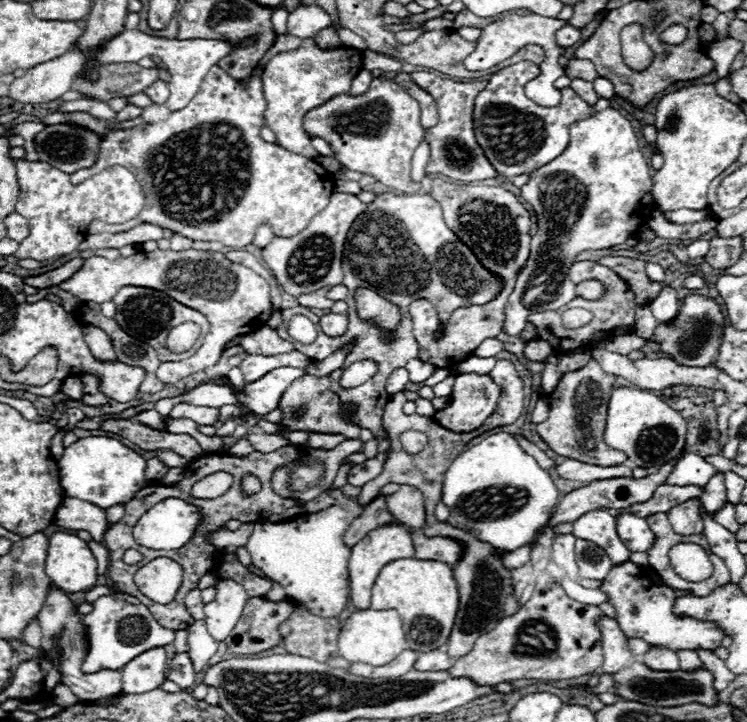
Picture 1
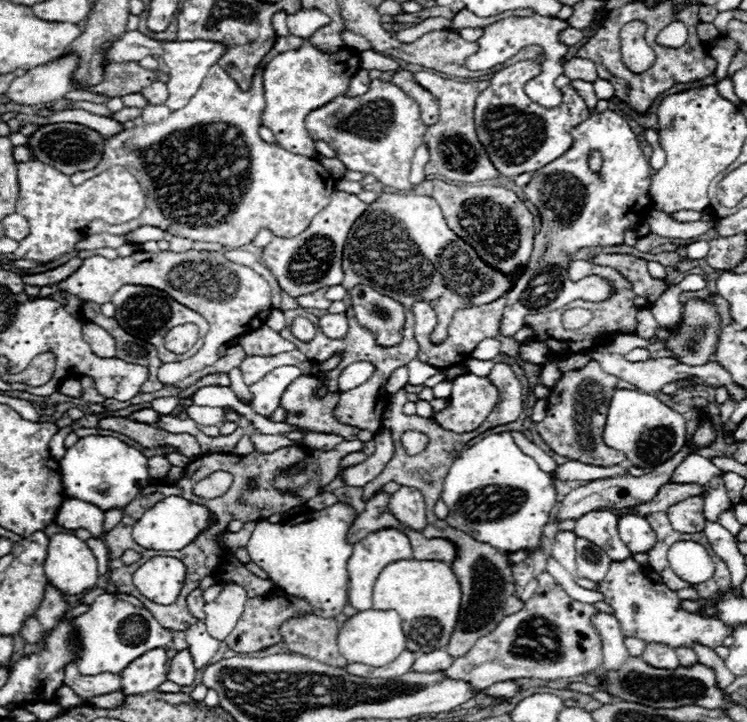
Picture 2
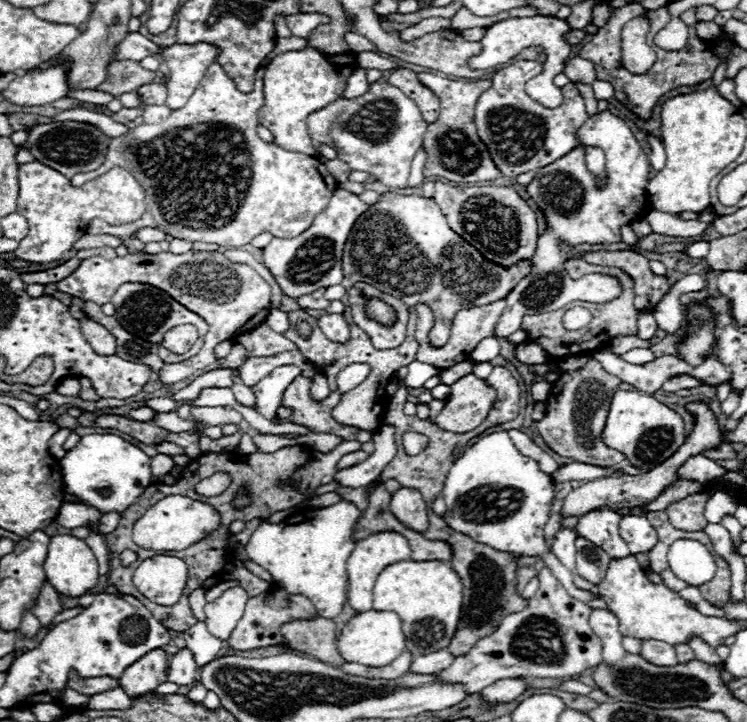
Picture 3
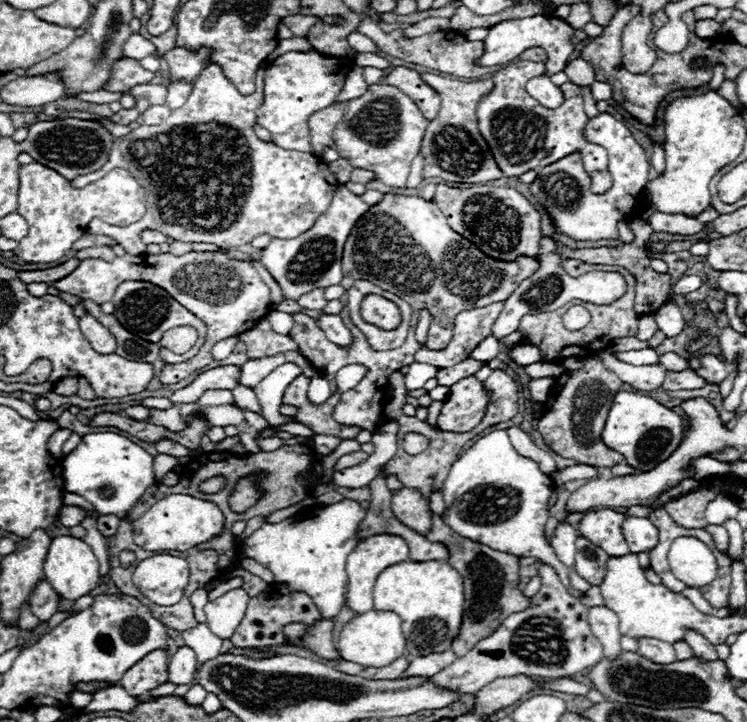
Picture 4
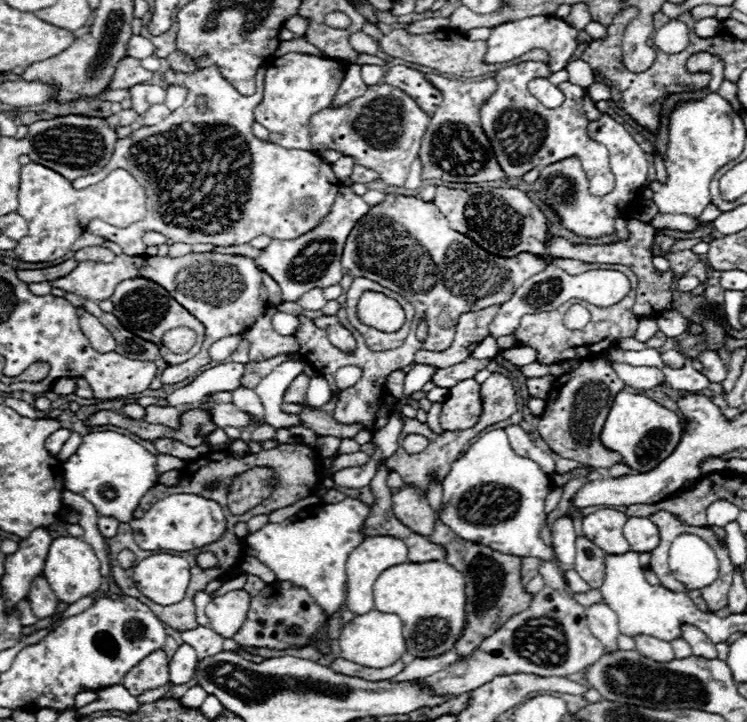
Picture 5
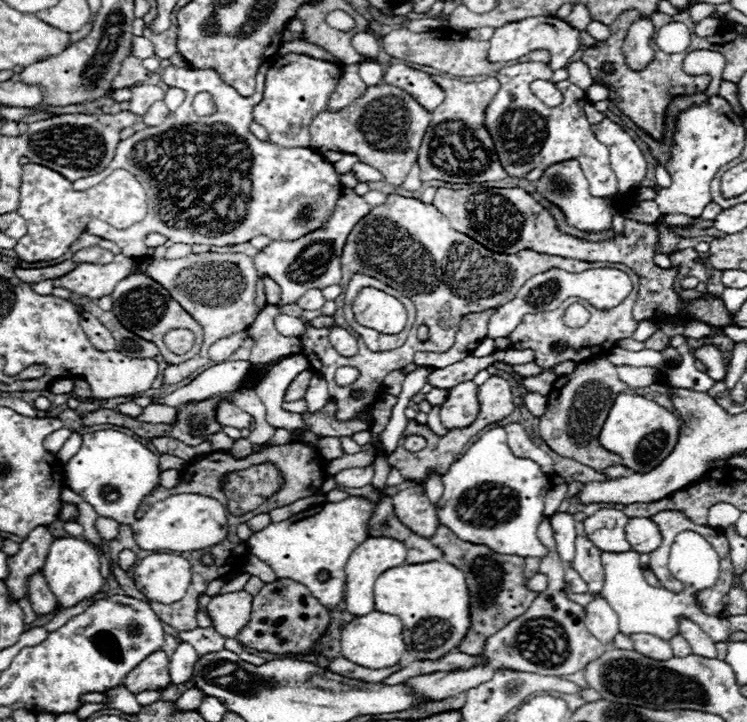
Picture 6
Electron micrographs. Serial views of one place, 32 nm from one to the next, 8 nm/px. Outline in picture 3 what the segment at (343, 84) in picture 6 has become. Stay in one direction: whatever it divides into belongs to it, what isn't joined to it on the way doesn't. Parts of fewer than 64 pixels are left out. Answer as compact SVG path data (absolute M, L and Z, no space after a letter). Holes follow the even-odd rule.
M356 68L356 74L352 74L352 78L348 80L348 86L342 94L342 98L358 98L362 94L368 92L368 78L366 78L366 70L364 68Z

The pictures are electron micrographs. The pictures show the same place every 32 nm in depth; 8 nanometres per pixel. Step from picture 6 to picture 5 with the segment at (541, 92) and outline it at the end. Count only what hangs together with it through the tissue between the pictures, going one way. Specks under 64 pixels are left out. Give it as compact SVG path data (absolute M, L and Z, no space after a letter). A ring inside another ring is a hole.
M536 78L528 83L530 93L548 108L556 108L564 101L564 95L547 78Z

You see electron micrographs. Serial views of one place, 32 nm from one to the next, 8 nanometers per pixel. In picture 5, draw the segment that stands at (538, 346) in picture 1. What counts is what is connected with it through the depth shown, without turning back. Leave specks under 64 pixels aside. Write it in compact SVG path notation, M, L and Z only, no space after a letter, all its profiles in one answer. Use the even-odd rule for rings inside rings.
M520 346L520 348L510 348L510 350L504 350L502 354L506 360L510 360L512 364L516 366L526 366L530 362L536 362L538 360L538 354L534 348L530 346Z

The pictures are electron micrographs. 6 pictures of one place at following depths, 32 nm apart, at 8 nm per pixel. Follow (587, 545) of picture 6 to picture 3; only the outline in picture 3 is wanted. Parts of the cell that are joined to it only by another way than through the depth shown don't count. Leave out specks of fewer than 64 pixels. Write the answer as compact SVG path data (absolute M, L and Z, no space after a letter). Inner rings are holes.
M576 538L576 572L578 576L598 584L604 580L610 556L586 538Z

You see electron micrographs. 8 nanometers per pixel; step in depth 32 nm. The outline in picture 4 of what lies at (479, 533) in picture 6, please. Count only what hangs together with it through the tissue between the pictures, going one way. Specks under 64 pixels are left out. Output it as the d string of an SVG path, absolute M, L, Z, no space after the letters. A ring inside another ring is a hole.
M496 430L480 438L452 464L442 488L446 502L442 518L452 530L470 540L514 556L540 558L560 574L564 570L568 572L568 568L558 562L550 544L544 540L544 524L548 520L548 500L552 492L552 478L544 474L534 460L520 456L514 450L506 430Z

